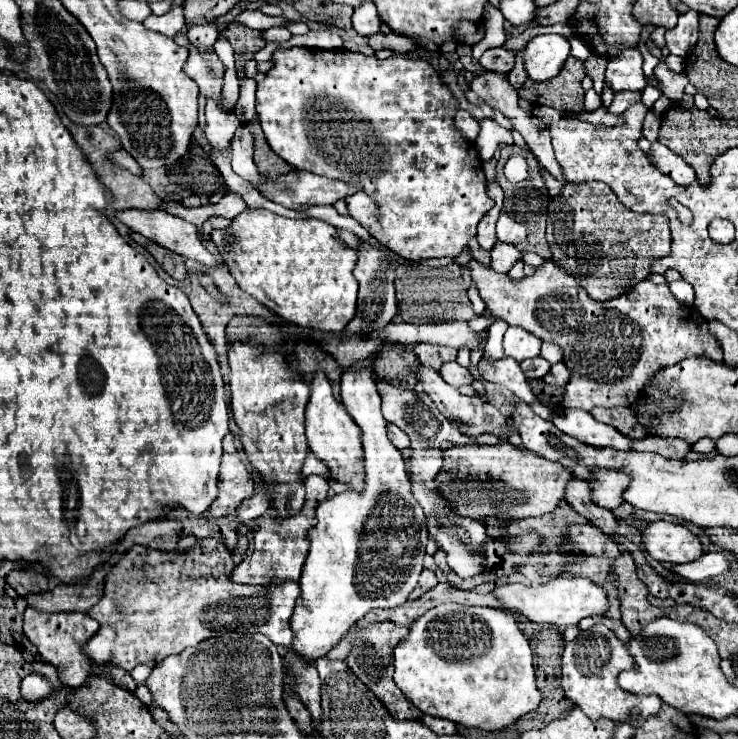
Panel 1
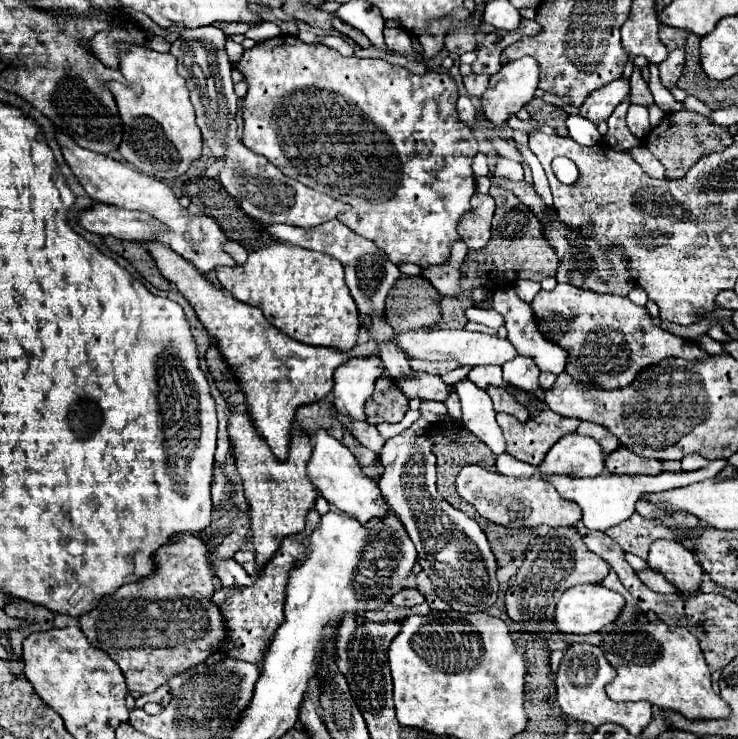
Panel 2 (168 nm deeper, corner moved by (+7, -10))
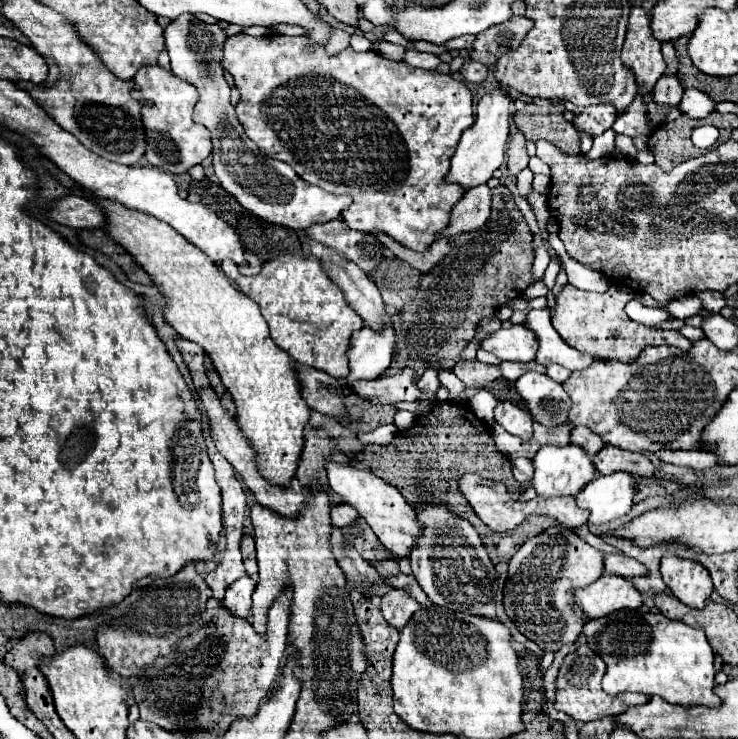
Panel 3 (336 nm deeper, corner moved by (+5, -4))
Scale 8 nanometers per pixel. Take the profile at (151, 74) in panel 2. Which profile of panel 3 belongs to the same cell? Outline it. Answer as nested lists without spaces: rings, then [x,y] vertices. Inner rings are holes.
[[[159,64],[141,66],[135,74],[135,82],[143,90],[149,102],[141,108],[141,120],[145,126],[145,160],[169,174],[183,174],[195,164],[201,164],[211,154],[211,134],[205,126],[193,120],[193,108],[199,98],[197,88],[189,82],[177,78],[171,70],[165,70]]]

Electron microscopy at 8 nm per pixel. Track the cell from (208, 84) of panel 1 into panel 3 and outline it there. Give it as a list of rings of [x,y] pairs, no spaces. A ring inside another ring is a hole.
[[[183,14],[165,28],[165,46],[171,58],[171,70],[177,78],[191,82],[199,90],[199,102],[195,104],[195,118],[211,132],[213,142],[213,168],[219,184],[237,198],[237,202],[255,216],[279,224],[285,228],[301,230],[317,222],[329,222],[339,218],[351,204],[351,196],[335,196],[301,180],[293,168],[285,162],[267,158],[245,134],[235,106],[231,104],[231,88],[225,80],[225,68],[221,66],[223,44],[227,34],[217,24],[205,24],[195,16]]]

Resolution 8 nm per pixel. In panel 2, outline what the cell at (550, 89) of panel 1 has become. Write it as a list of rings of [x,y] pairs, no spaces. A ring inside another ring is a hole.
[[[535,98],[531,104],[525,106],[525,110],[537,120],[537,122],[545,122],[547,126],[551,126],[559,136],[567,136],[567,128],[565,128],[565,120],[567,114],[551,104],[543,104],[543,100]]]

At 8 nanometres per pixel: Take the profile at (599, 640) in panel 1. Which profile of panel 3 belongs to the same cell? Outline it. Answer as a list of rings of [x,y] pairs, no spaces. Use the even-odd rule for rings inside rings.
[[[587,644],[579,646],[575,652],[567,654],[559,668],[559,674],[557,674],[555,708],[569,714],[577,722],[591,722],[591,720],[599,720],[603,716],[619,716],[621,712],[625,712],[631,706],[641,706],[645,702],[649,702],[649,696],[645,696],[645,694],[619,694],[619,696],[605,694],[605,690],[601,688],[601,678],[603,678],[605,670],[607,670],[607,666],[601,660],[601,656],[593,654],[593,650]]]

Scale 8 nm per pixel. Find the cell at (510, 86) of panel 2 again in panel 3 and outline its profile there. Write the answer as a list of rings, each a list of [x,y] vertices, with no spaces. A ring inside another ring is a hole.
[[[497,86],[495,90],[491,90],[479,100],[477,120],[469,128],[469,132],[461,136],[461,142],[451,158],[451,170],[447,174],[449,182],[457,182],[465,190],[469,190],[473,186],[485,184],[491,178],[493,170],[497,170],[503,164],[505,144],[509,140],[509,124],[513,120],[513,104],[515,104],[515,98],[509,96],[509,92],[501,86]]]

